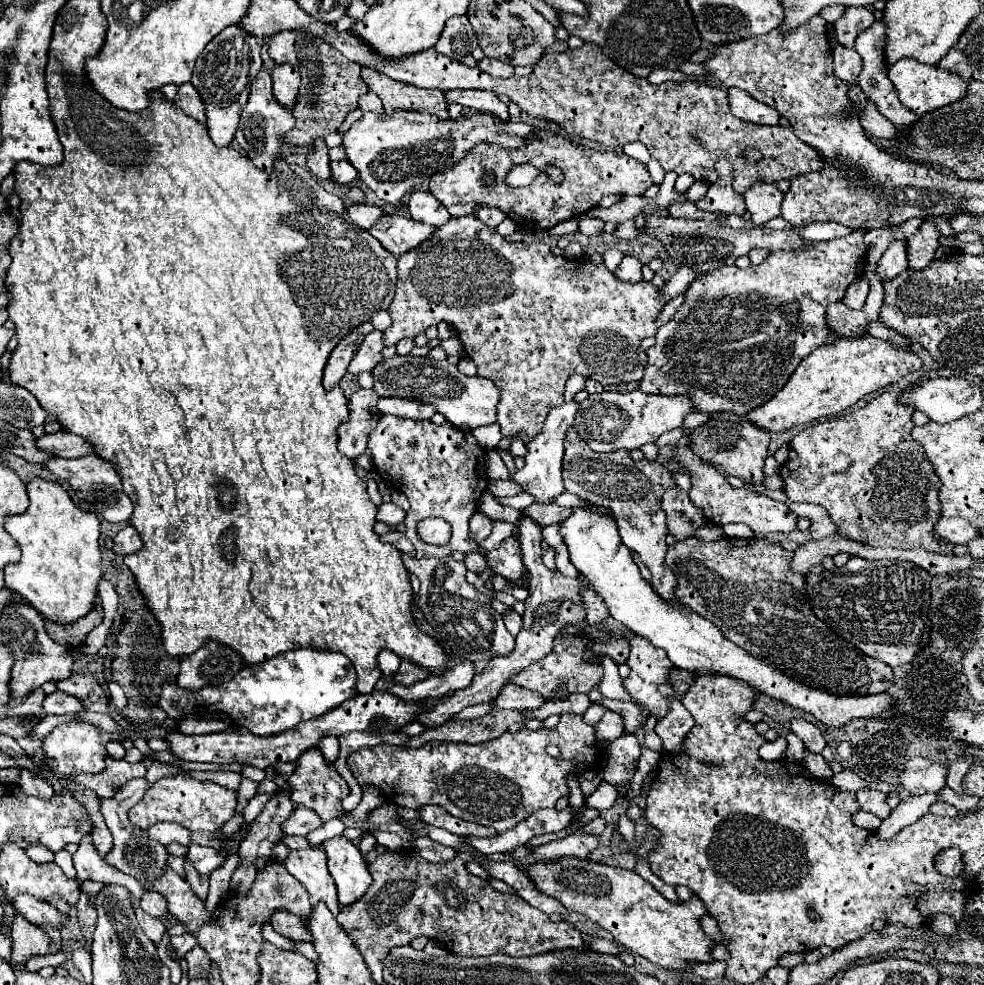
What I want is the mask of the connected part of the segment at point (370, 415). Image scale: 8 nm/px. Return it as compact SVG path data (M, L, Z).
M363 390L351 394L349 398L349 418L337 428L339 434L339 450L347 458L357 458L367 448L367 436L375 428L381 418L377 410L379 396L375 390Z

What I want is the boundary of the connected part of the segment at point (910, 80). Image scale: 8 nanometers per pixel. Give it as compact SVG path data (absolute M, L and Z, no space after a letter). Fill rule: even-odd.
M903 58L895 62L895 66L889 66L889 80L893 82L899 100L903 106L907 106L915 114L925 114L929 110L941 108L945 104L953 104L965 96L967 82L959 78L959 74L951 74L949 70L943 70L939 66L927 66L923 62L915 62L913 58Z

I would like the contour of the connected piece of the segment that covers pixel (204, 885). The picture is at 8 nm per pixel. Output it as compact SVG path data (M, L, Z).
M185 862L185 872L187 872L187 882L189 882L191 890L195 894L199 894L199 898L205 900L207 894L209 894L209 878L207 876L199 876L197 870L191 864L187 864L187 862Z

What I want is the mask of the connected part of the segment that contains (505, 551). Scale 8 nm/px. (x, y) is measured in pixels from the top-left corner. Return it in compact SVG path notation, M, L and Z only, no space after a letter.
M507 538L507 542L501 542L499 548L485 552L487 566L493 568L497 574L503 578L515 582L523 576L523 558L521 558L521 548L515 538Z

